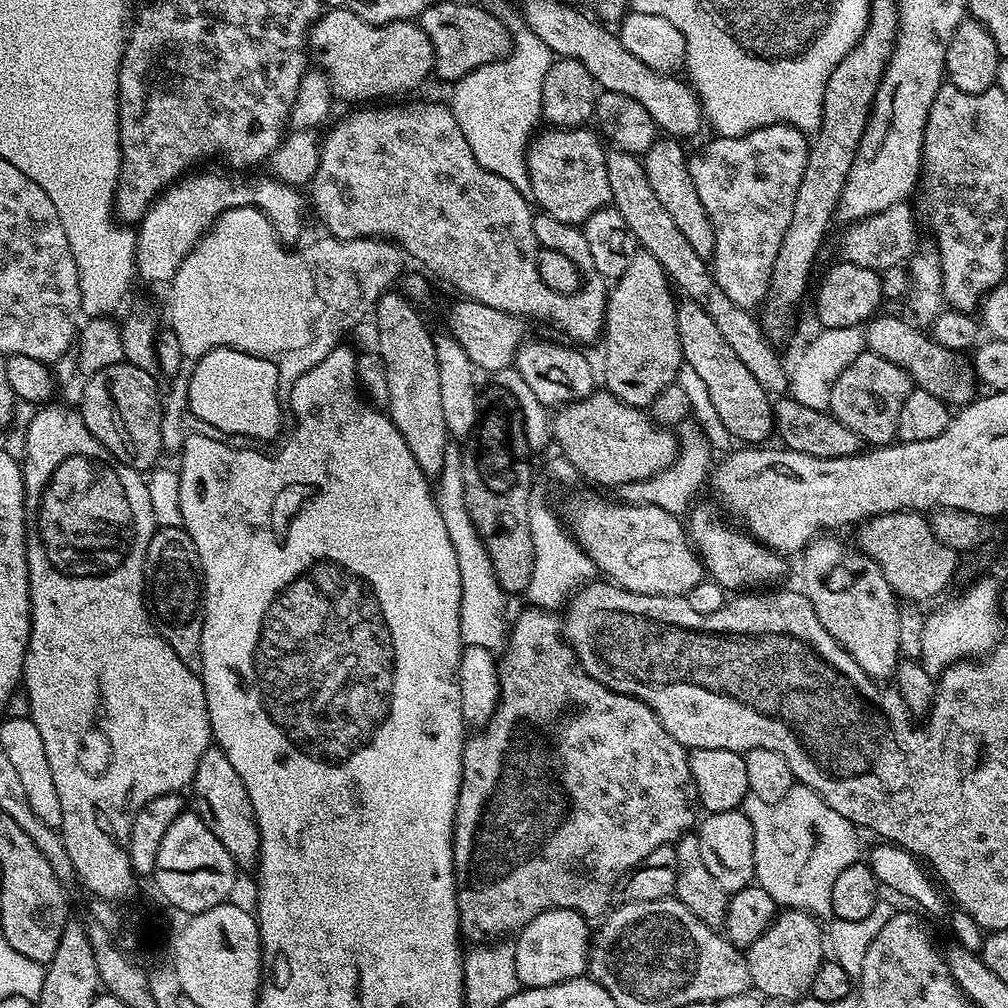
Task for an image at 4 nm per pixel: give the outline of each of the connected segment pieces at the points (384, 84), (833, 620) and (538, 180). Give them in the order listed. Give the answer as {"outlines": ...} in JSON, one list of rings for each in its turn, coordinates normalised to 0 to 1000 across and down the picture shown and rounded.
{"outlines":[[[[325,8],[310,25],[304,44],[311,53],[313,51],[317,55],[316,66],[324,75],[325,84],[329,86],[329,94],[334,100],[377,101],[380,100],[377,99],[380,95],[405,91],[408,87],[415,86],[424,75],[430,74],[433,63],[431,46],[427,46],[427,38],[423,38],[416,23],[409,20],[389,20],[386,24],[368,24],[342,8]]],[[[814,531],[798,545],[796,549],[796,555],[798,555],[797,586],[808,601],[815,621],[819,621],[823,630],[840,645],[843,653],[847,653],[847,657],[851,657],[851,661],[855,661],[855,665],[859,665],[859,669],[866,675],[880,676],[877,674],[880,671],[882,674],[888,668],[889,660],[895,654],[891,637],[891,613],[894,605],[891,592],[885,586],[883,577],[879,577],[879,569],[875,569],[875,565],[867,556],[852,546],[844,548],[835,537],[828,536],[825,532],[828,531]]],[[[545,126],[537,133],[529,134],[524,144],[524,176],[526,177],[526,185],[528,186],[526,194],[529,199],[533,198],[550,217],[553,218],[553,223],[559,224],[562,222],[569,222],[577,224],[585,216],[585,212],[589,212],[595,206],[602,206],[606,203],[607,193],[605,192],[605,177],[601,173],[601,147],[597,142],[596,136],[590,130],[582,131],[582,126]]]]}

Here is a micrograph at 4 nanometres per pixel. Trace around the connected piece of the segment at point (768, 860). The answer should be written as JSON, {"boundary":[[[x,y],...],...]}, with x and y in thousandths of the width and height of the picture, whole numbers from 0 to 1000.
{"boundary":[[[793,776],[787,777],[776,796],[756,796],[756,792],[744,788],[736,805],[748,819],[749,876],[772,899],[803,905],[811,911],[824,910],[823,887],[827,887],[831,867],[854,852],[849,818],[835,812],[807,782]]]}

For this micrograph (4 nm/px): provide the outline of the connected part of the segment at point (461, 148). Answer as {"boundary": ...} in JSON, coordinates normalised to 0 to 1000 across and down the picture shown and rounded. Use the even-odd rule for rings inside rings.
{"boundary":[[[443,102],[377,106],[381,105],[358,106],[358,111],[339,116],[325,132],[320,132],[315,169],[308,184],[308,202],[313,205],[314,216],[325,225],[324,233],[336,238],[388,238],[431,273],[441,274],[457,295],[525,318],[541,317],[572,337],[567,338],[572,342],[583,341],[590,333],[592,336],[599,328],[599,309],[605,293],[600,279],[580,277],[573,289],[564,294],[550,292],[540,283],[530,261],[534,242],[524,219],[525,199],[502,177],[486,173],[470,157],[470,149],[458,137],[447,106]]]}

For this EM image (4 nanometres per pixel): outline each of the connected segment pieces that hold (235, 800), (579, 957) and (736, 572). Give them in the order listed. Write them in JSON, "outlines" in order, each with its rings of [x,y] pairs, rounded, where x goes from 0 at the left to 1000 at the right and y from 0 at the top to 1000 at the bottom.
{"outlines":[[[[207,740],[200,752],[196,752],[188,786],[194,789],[194,794],[198,797],[198,813],[208,823],[208,827],[212,827],[212,831],[216,831],[220,839],[224,839],[228,851],[232,851],[236,859],[253,858],[258,852],[258,824],[254,818],[252,800],[248,796],[248,788],[244,788],[244,776],[236,772],[236,764],[228,760],[228,752],[224,752],[220,743]]],[[[551,901],[532,908],[511,932],[512,964],[519,979],[537,980],[567,972],[582,963],[586,920],[575,905]]],[[[690,504],[687,517],[682,517],[681,527],[690,546],[690,551],[698,559],[699,568],[719,585],[758,585],[770,581],[778,571],[779,553],[768,548],[745,532],[741,527],[733,528],[725,524],[706,504]]]]}

